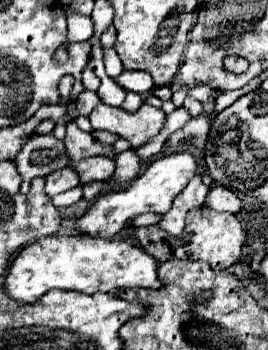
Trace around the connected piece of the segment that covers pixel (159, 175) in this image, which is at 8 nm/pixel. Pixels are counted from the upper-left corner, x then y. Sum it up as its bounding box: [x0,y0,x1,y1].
[77,152,199,238]

